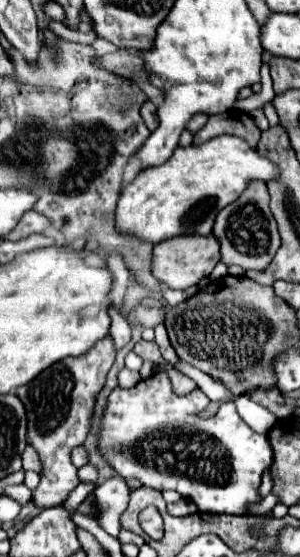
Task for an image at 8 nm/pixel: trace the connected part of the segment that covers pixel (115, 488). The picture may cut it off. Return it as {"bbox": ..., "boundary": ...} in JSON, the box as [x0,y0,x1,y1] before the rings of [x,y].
{"bbox":[95,477,129,537],"boundary":[[[111,477],[95,489],[97,503],[96,520],[113,537],[118,537],[121,530],[120,516],[129,501],[129,487],[121,477]]]}

